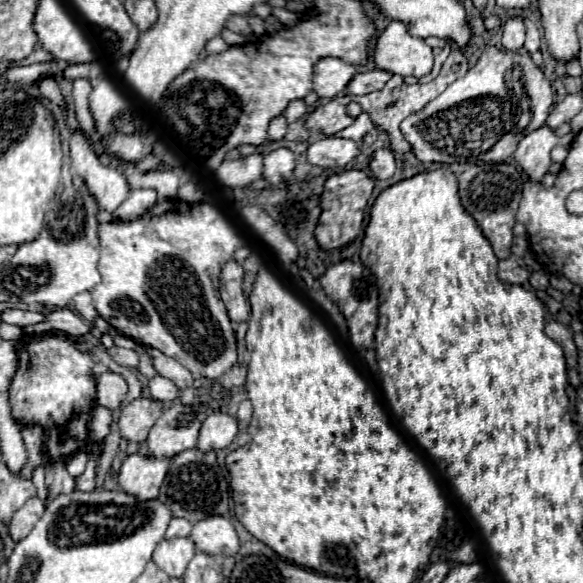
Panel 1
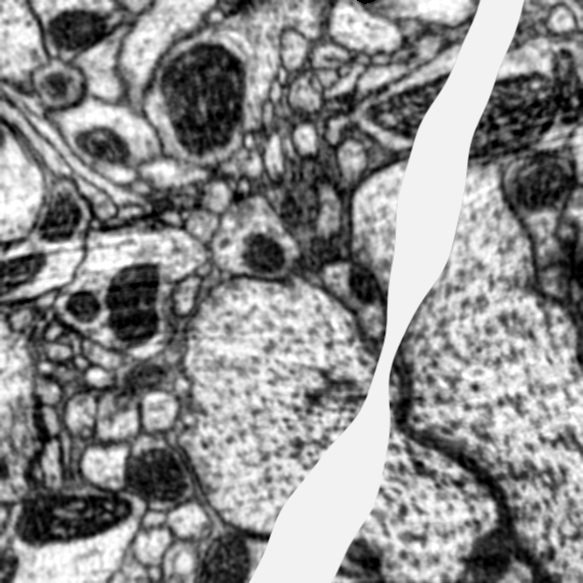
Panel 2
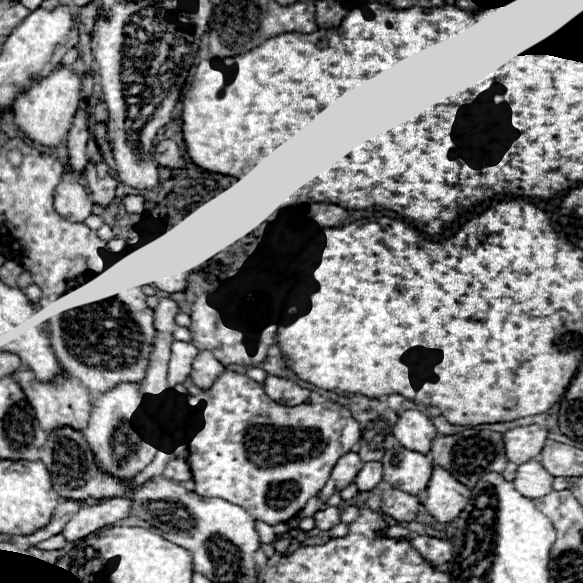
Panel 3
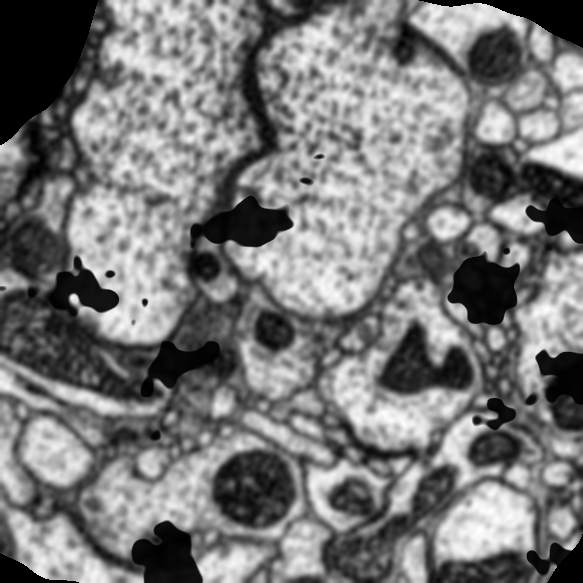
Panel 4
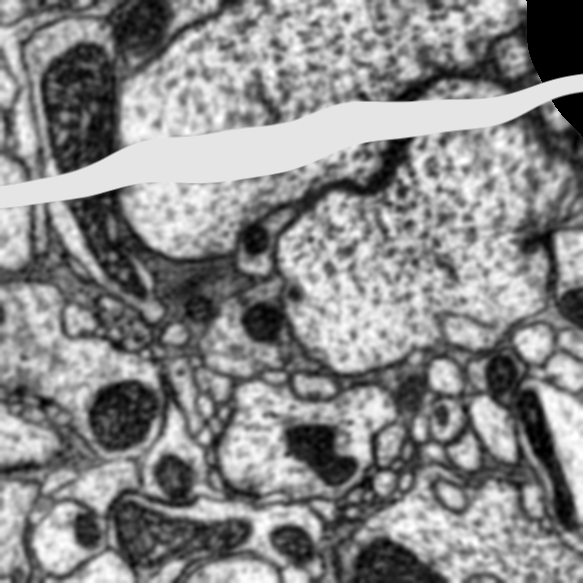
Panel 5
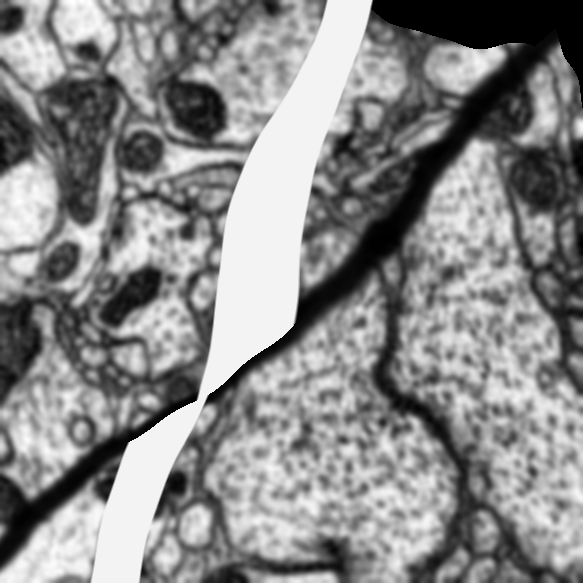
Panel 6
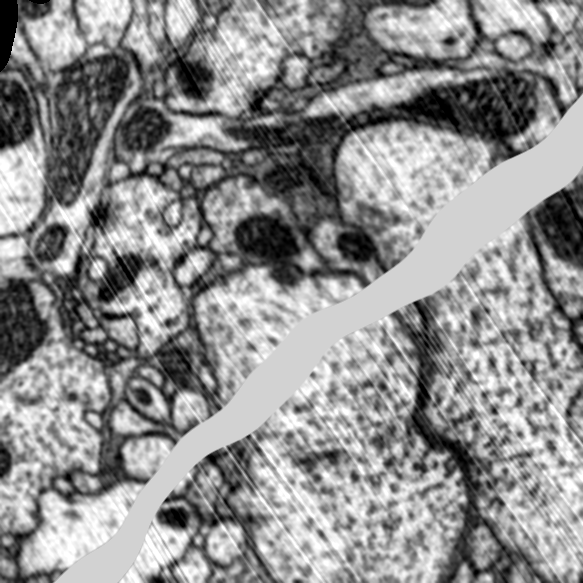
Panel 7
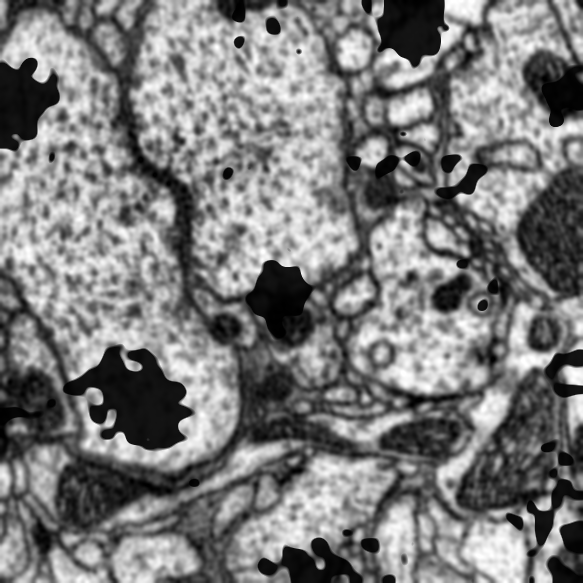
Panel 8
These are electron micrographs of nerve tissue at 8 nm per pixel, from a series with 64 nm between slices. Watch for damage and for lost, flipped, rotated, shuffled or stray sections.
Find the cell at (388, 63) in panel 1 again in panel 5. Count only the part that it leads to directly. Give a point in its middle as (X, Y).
(0, 219)

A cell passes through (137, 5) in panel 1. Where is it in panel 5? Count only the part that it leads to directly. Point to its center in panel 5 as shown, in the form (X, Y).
(65, 474)

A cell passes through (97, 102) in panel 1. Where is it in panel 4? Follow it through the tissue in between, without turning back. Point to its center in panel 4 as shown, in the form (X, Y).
(345, 495)

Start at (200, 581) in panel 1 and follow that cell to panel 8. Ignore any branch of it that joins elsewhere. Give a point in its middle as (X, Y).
(356, 0)

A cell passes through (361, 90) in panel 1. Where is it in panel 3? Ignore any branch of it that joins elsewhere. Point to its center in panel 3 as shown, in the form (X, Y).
(77, 154)

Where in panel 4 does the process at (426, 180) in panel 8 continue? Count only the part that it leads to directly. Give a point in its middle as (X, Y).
(481, 246)

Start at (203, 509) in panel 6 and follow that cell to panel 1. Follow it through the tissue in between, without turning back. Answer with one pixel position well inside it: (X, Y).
(216, 536)

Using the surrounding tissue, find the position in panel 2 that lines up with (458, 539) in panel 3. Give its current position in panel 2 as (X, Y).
(74, 491)

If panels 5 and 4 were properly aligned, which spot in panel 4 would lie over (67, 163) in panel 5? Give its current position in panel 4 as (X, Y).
(67, 373)

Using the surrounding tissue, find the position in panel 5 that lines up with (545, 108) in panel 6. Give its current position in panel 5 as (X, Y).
(73, 32)

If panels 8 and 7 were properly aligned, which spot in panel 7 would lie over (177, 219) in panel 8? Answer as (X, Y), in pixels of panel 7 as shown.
(427, 401)

